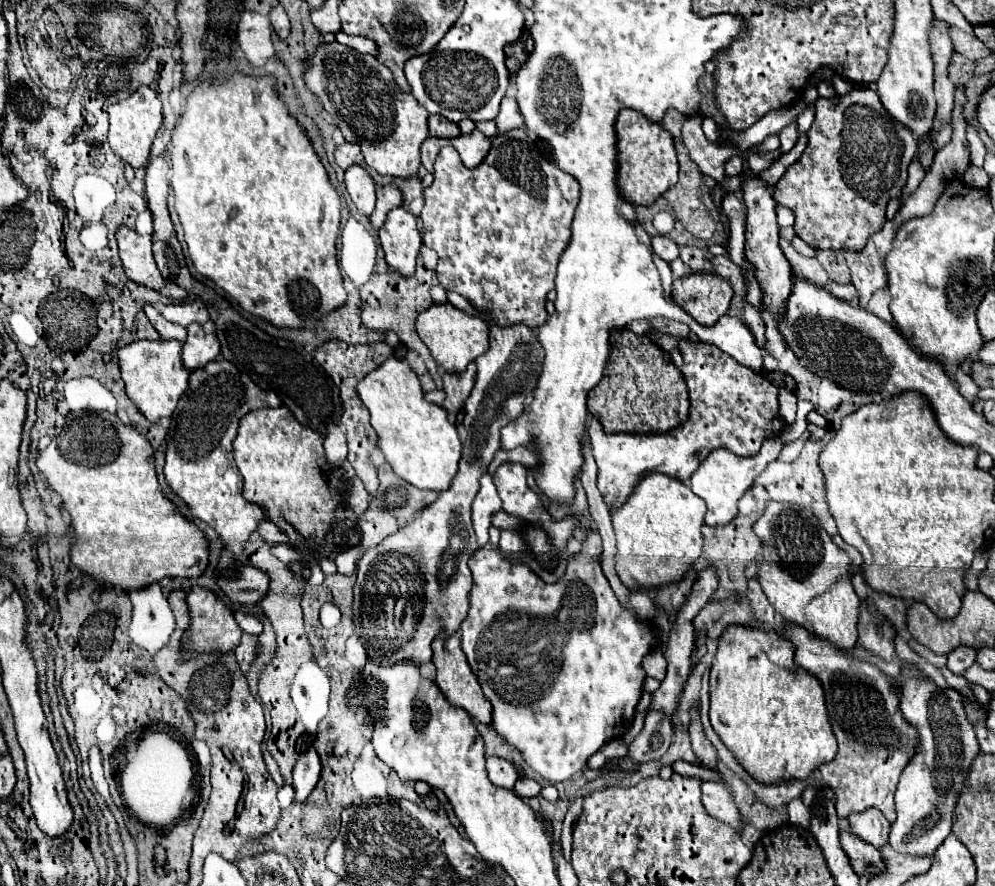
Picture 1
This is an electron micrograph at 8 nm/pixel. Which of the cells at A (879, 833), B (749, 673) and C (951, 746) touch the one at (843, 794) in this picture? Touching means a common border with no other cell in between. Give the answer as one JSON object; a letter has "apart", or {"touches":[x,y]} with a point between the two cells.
{"A":{"touches":[869,809]},"B":{"touches":[824,696]},"C":{"touches":[913,755]}}

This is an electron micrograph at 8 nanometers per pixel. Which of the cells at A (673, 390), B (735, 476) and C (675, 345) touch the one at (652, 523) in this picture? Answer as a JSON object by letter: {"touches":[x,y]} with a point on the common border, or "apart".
{"A":"apart","B":{"touches":[698,496]},"C":{"touches":[645,475]}}

